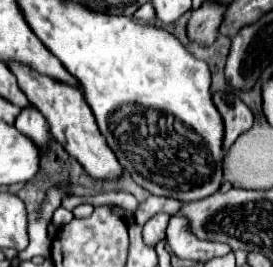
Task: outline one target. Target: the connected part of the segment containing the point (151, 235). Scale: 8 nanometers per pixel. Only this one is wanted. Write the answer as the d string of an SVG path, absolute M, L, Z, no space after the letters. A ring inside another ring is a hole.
M155 214L145 226L143 226L143 238L147 244L157 244L159 240L165 238L165 228L167 228L167 218L169 214Z

